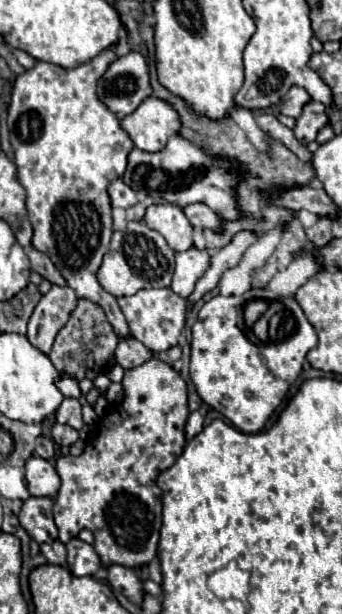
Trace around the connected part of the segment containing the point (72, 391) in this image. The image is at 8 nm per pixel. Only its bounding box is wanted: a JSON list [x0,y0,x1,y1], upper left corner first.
[55,373,81,399]

